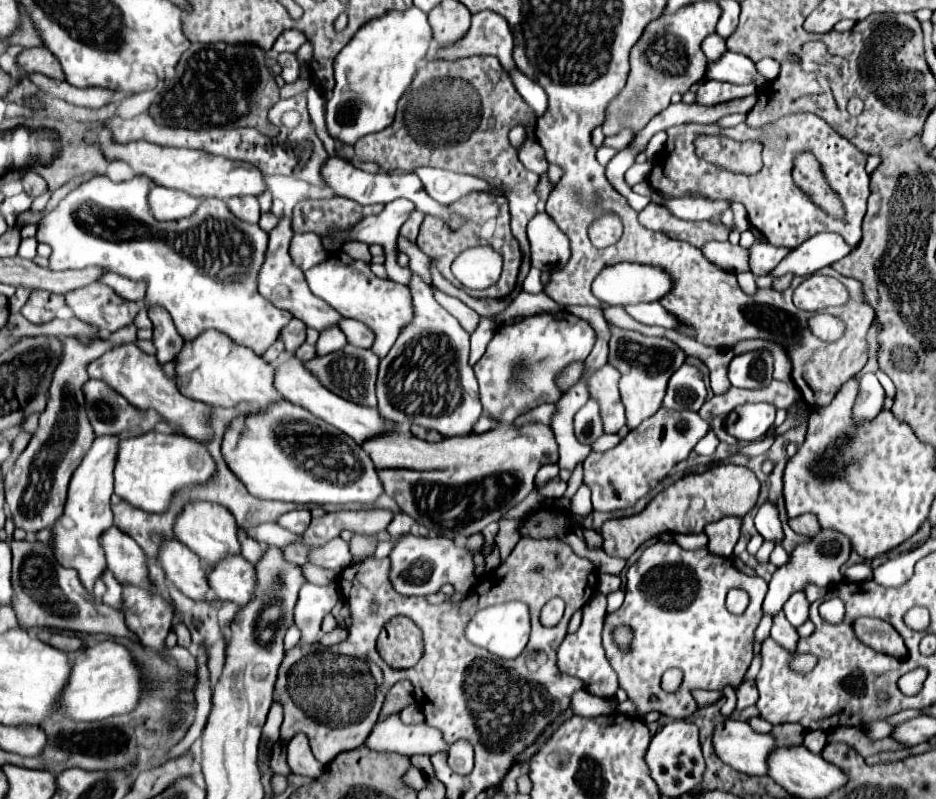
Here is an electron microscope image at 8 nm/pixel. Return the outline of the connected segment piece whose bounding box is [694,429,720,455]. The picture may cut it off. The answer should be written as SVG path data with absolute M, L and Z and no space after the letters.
M712 429L707 433L707 437L703 437L695 446L694 451L698 455L712 455L718 444L720 443L718 437Z

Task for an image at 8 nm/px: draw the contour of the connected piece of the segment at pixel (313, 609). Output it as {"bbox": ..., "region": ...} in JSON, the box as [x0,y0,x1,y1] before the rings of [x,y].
{"bbox":[294,584,340,644],"region":[[[304,584],[294,608],[294,624],[300,628],[300,644],[314,644],[320,640],[320,624],[326,614],[340,602],[338,584],[314,586]]]}

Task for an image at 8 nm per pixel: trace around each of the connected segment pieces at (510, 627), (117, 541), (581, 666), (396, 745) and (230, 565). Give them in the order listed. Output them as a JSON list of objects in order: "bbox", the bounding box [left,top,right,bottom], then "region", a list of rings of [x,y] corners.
[{"bbox":[466,602,530,658],"region":[[[504,602],[478,610],[466,624],[466,640],[486,648],[500,658],[516,658],[522,654],[530,638],[530,610],[524,602]]]},{"bbox":[102,526,148,586],"region":[[[110,526],[106,532],[102,532],[102,548],[108,568],[118,578],[118,582],[148,586],[148,570],[144,558],[146,554],[134,542],[134,538],[130,538],[118,526]]]},{"bbox":[558,592,618,698],"region":[[[596,592],[592,596],[592,600],[582,608],[582,612],[584,612],[584,616],[582,616],[582,624],[580,624],[578,632],[568,634],[558,648],[558,668],[562,674],[580,678],[590,694],[596,694],[602,698],[614,698],[614,694],[618,690],[618,676],[616,676],[614,668],[610,666],[610,662],[604,654],[604,648],[602,648],[602,626],[604,626],[604,618],[606,618],[606,596]]]},{"bbox":[364,714,446,756],"region":[[[390,714],[384,720],[378,720],[364,740],[364,746],[374,752],[396,752],[402,756],[414,756],[414,754],[434,754],[446,748],[442,742],[442,734],[438,730],[416,724],[406,726],[402,724],[398,714]]]},{"bbox":[208,556,258,606],"region":[[[242,556],[226,558],[226,562],[220,562],[208,572],[208,578],[220,600],[230,600],[238,606],[246,606],[258,590],[256,568]]]}]

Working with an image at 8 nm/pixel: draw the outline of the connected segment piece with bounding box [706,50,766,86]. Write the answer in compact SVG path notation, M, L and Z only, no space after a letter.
M726 50L716 62L708 66L706 78L716 78L722 82L732 82L732 84L750 84L754 82L756 86L762 86L766 80L758 76L756 66L750 58L744 54L736 54Z

